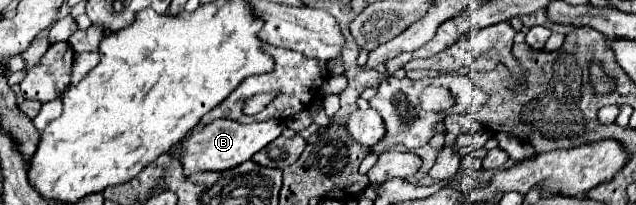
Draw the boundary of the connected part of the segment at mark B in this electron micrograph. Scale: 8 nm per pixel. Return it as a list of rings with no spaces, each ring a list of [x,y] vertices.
[[[219,119],[203,129],[193,129],[191,137],[185,143],[185,155],[183,155],[183,173],[185,177],[193,173],[205,173],[205,171],[223,171],[233,169],[235,165],[241,165],[249,161],[257,151],[261,151],[265,145],[269,145],[273,139],[277,139],[283,131],[283,125],[279,121],[263,121],[263,123],[237,123],[229,119]]]

